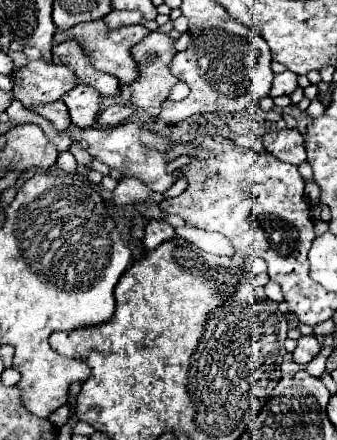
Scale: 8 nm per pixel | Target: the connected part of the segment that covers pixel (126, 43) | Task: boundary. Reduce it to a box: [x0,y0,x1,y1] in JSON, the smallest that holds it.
[54,20,150,84]

